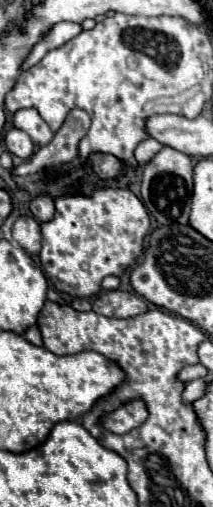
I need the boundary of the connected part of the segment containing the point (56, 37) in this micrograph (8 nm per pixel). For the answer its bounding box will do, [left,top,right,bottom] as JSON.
[21,21,81,71]

